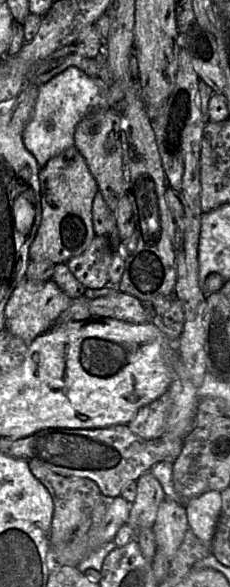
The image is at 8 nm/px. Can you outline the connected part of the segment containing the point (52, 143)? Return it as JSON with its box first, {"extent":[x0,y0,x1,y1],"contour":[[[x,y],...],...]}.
{"extent":[23,66,108,167],"contour":[[[75,66],[68,67],[40,87],[33,116],[23,132],[25,147],[40,167],[74,146],[77,125],[91,110],[99,107],[108,89],[102,80],[93,79]]]}

